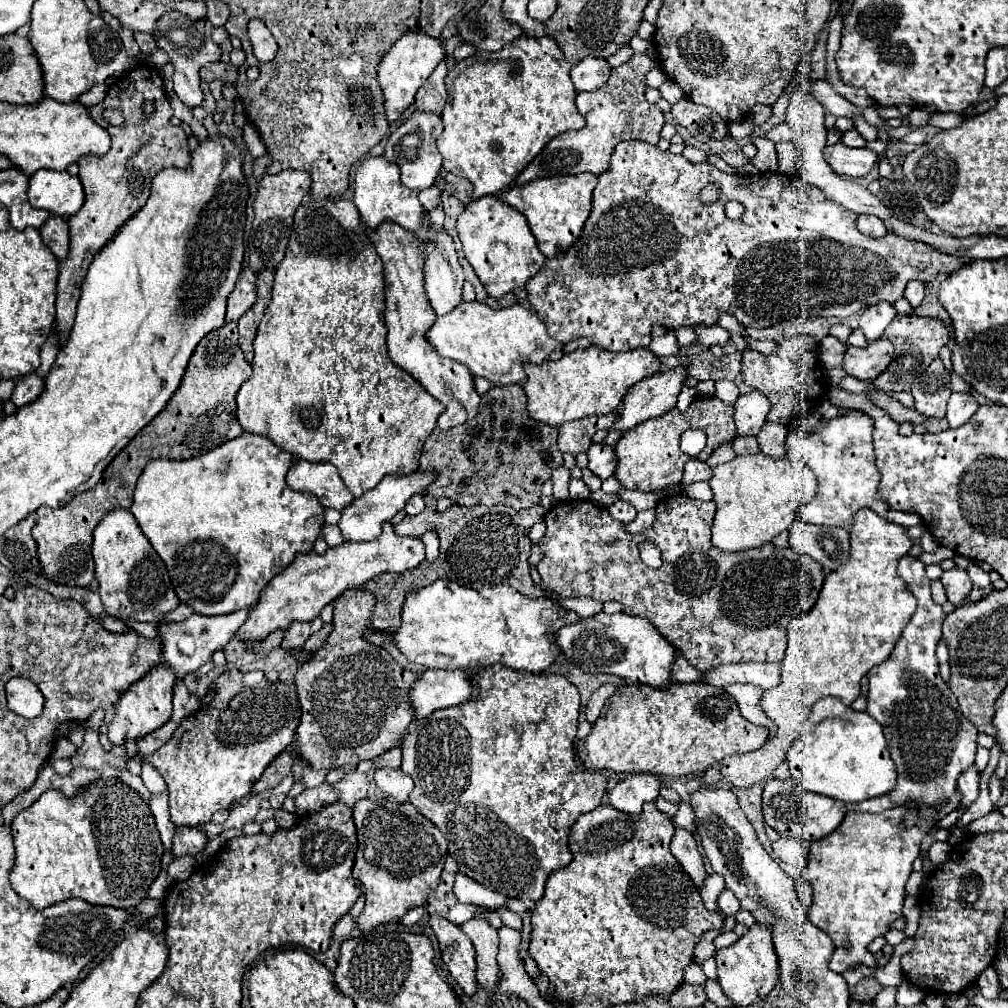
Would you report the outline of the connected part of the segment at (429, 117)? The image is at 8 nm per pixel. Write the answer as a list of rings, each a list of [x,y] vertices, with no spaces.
[[[416,110],[408,120],[404,120],[388,138],[386,144],[386,160],[398,164],[402,172],[402,184],[406,188],[430,188],[434,184],[434,178],[438,176],[442,168],[442,156],[436,148],[436,140],[442,134],[442,118],[432,112],[420,112]]]

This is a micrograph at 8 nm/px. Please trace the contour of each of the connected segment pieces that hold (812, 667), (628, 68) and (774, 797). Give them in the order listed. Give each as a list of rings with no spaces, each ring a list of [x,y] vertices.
[[[864,508],[856,514],[854,526],[850,526],[848,532],[848,560],[826,576],[814,608],[790,622],[788,650],[780,662],[782,680],[762,694],[760,706],[778,726],[778,734],[756,752],[726,756],[720,762],[722,778],[734,788],[748,788],[772,778],[774,768],[786,760],[792,742],[800,738],[802,726],[816,700],[834,696],[850,706],[860,694],[860,680],[874,664],[886,660],[894,648],[894,640],[916,612],[914,596],[898,578],[898,560],[904,558],[914,544],[906,528]]]
[[[634,54],[626,64],[612,68],[608,82],[594,92],[578,92],[576,106],[586,118],[586,126],[578,132],[564,132],[522,170],[516,184],[546,178],[546,176],[570,176],[570,174],[602,174],[608,168],[614,146],[622,140],[644,140],[648,144],[658,144],[660,130],[664,126],[664,116],[656,104],[644,98],[644,78],[656,66],[656,60],[646,54]]]
[[[792,778],[788,780],[768,780],[762,794],[762,812],[764,822],[772,826],[778,834],[794,836],[806,842],[820,840],[834,832],[846,816],[846,804],[838,804],[838,800],[830,800],[828,796],[814,796],[814,792],[802,792]]]

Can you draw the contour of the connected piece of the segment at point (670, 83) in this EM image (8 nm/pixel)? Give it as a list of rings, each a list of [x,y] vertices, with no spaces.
[[[670,78],[660,86],[660,92],[662,92],[662,98],[668,100],[670,104],[676,104],[676,102],[680,102],[684,98],[682,88],[678,84],[674,84],[674,80],[670,80]]]

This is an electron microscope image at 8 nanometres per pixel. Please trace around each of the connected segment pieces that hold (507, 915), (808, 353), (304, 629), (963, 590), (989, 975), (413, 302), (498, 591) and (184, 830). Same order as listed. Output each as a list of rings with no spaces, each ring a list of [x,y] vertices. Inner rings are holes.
[[[498,908],[496,912],[498,912],[498,916],[504,920],[504,924],[506,924],[506,926],[510,926],[510,928],[514,928],[514,930],[522,932],[522,920],[520,920],[520,916],[518,916],[518,914],[510,912],[508,908]]]
[[[796,334],[792,338],[784,340],[784,346],[776,346],[772,354],[762,354],[756,350],[746,348],[742,352],[742,378],[744,382],[766,394],[772,410],[768,412],[768,422],[778,422],[778,424],[788,424],[796,414],[806,414],[808,410],[814,410],[820,400],[824,398],[828,384],[818,360],[818,340],[812,336]]]
[[[316,620],[304,624],[304,622],[298,622],[298,624],[292,624],[288,630],[286,630],[286,636],[284,636],[284,642],[282,646],[286,648],[302,648],[304,642],[316,632]]]
[[[952,568],[942,574],[942,584],[946,590],[946,598],[952,606],[964,606],[966,598],[972,590],[972,580],[968,578],[964,568]]]
[[[988,966],[988,968],[982,972],[982,976],[978,976],[976,984],[978,984],[982,996],[986,996],[986,998],[990,998],[990,1000],[996,1000],[996,998],[998,998],[1000,982],[998,982],[998,974],[996,974],[996,970],[994,970],[992,966]]]
[[[384,222],[382,226],[368,230],[370,240],[374,242],[374,248],[378,252],[378,256],[382,258],[384,264],[384,284],[386,284],[386,326],[388,326],[388,354],[392,358],[392,362],[396,362],[400,368],[404,368],[408,374],[412,374],[434,398],[438,398],[444,406],[446,412],[442,414],[442,418],[438,418],[438,428],[440,430],[450,430],[458,424],[464,424],[468,420],[472,420],[478,414],[478,404],[480,404],[480,396],[474,388],[474,380],[470,370],[460,364],[454,362],[450,358],[442,358],[434,346],[430,346],[426,332],[430,330],[430,324],[434,324],[436,314],[434,310],[430,310],[430,302],[426,300],[426,292],[424,292],[424,256],[420,252],[422,240],[418,240],[418,236],[414,232],[404,230],[402,226],[394,224],[394,222]]]
[[[436,580],[420,590],[408,592],[402,604],[402,624],[392,634],[398,650],[408,658],[412,664],[420,664],[424,668],[486,668],[492,664],[504,664],[514,670],[524,672],[542,672],[546,670],[554,658],[560,654],[558,646],[554,644],[554,634],[572,622],[578,622],[578,614],[562,608],[558,602],[550,598],[526,598],[518,594],[510,586],[496,586],[484,590],[464,588],[450,580]]]
[[[178,826],[172,838],[172,850],[176,856],[196,856],[204,846],[206,846],[208,838],[192,826]]]

